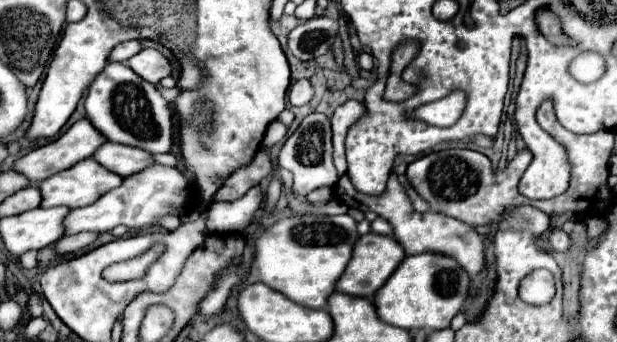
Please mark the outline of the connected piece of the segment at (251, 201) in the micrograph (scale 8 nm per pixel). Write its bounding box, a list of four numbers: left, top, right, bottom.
[205,188,263,234]

